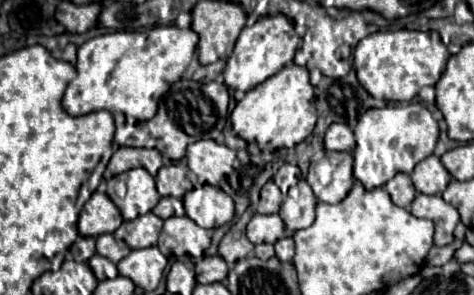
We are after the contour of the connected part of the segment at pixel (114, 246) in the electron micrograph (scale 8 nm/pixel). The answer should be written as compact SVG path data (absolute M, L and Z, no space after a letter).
M103 234L97 238L97 254L109 258L113 264L117 264L129 252L131 252L131 248L127 244L123 244L121 240L115 240L113 234Z

